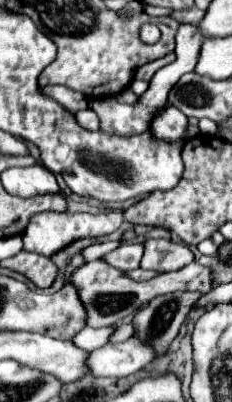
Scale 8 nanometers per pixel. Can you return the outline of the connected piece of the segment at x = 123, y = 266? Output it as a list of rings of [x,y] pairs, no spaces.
[[[123,242],[117,250],[109,252],[105,258],[107,258],[107,262],[111,262],[111,266],[129,272],[129,270],[139,268],[141,256],[143,256],[143,244],[127,244],[127,242]]]

